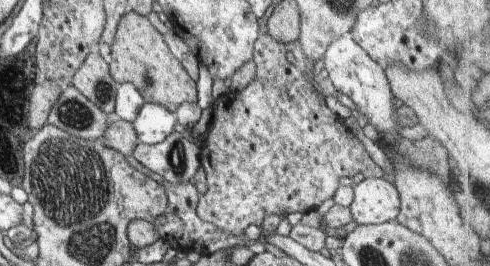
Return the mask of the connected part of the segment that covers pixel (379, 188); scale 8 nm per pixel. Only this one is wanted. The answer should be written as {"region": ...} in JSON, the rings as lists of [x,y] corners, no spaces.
{"region":[[[364,178],[353,186],[353,202],[349,207],[358,224],[383,224],[395,220],[401,203],[394,184],[384,178]]]}

